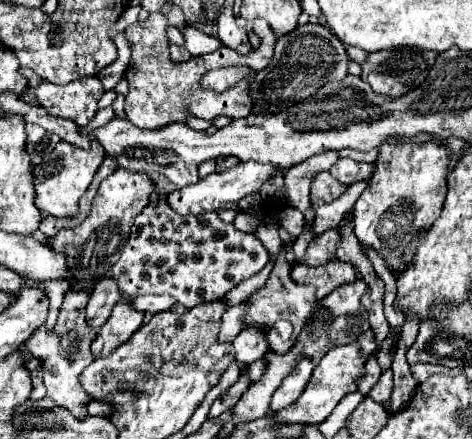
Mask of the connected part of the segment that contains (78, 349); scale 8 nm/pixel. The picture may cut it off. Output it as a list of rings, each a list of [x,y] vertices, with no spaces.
[[[82,288],[66,290],[54,328],[48,332],[46,324],[42,324],[38,330],[34,330],[30,340],[26,340],[24,344],[26,352],[44,364],[44,384],[48,388],[46,396],[52,398],[56,406],[70,410],[76,420],[84,420],[88,416],[86,406],[92,402],[92,398],[88,396],[88,392],[82,388],[78,380],[82,370],[94,360],[90,352],[90,344],[96,336],[96,330],[90,328],[90,324],[86,322],[88,296],[90,296],[90,290],[82,290]]]

